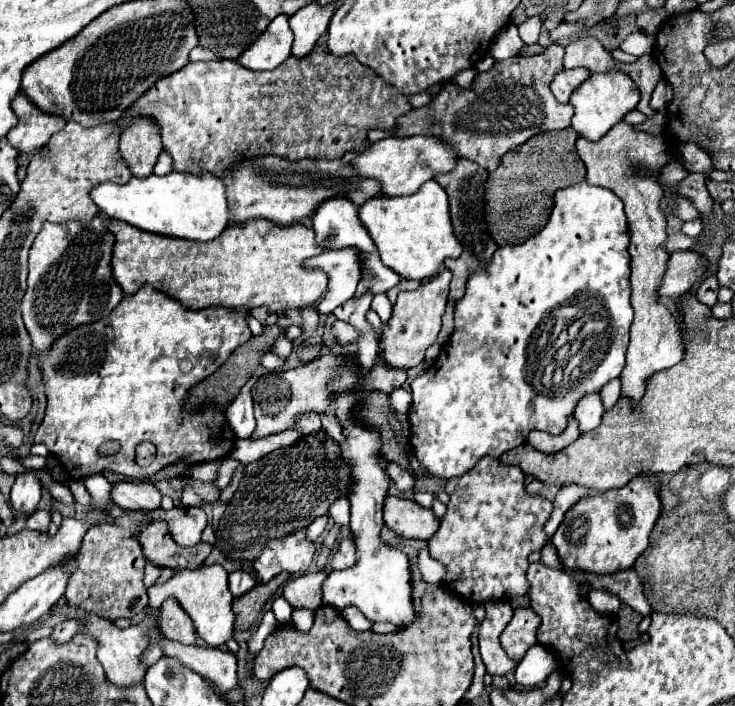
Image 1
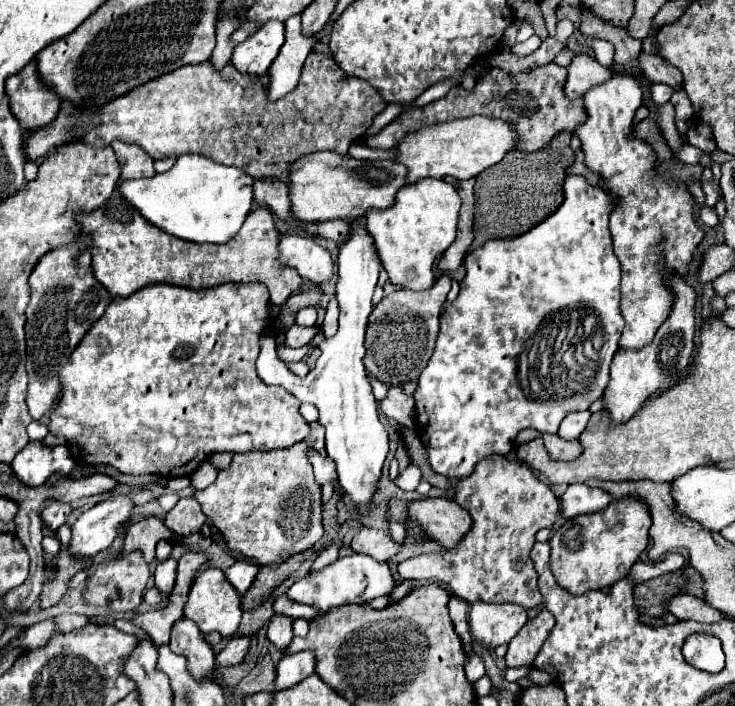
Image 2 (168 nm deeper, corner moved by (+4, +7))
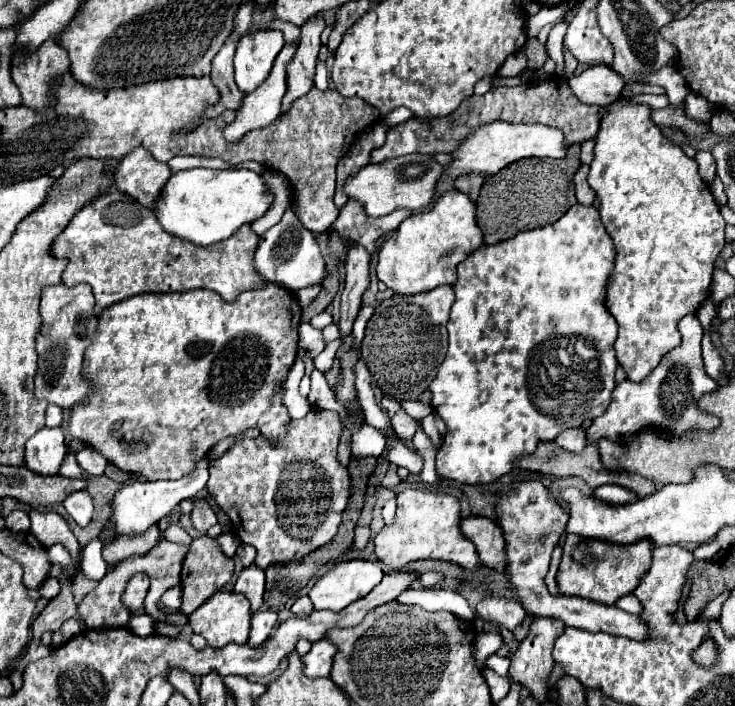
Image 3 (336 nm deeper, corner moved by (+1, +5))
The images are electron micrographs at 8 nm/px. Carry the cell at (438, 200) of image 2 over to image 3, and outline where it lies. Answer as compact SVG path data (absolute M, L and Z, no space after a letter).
M464 192L444 194L430 212L406 218L392 238L386 238L378 250L376 274L396 294L420 294L440 284L456 282L456 266L484 244L482 230L476 224L476 204Z

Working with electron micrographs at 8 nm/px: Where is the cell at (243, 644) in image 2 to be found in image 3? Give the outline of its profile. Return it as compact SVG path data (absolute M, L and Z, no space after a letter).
M258 610L252 614L252 630L248 646L260 646L274 632L278 624L278 614L274 610Z

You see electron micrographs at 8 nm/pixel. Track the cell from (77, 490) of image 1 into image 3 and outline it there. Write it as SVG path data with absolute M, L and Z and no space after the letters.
M196 498L196 508L192 512L192 522L194 522L194 528L198 532L206 532L208 528L212 528L218 520L216 520L216 514L214 510L208 506L208 502L204 498Z

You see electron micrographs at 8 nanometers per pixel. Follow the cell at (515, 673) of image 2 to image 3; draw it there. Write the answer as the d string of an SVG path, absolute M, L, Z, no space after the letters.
M490 654L486 660L486 668L492 668L500 676L508 676L508 658L498 656L498 654Z

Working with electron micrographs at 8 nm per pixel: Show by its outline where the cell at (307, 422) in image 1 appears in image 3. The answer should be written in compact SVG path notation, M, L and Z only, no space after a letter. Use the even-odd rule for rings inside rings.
M274 282L254 286L242 292L232 302L224 302L216 292L210 292L210 290L188 290L188 292L168 292L168 294L138 294L134 298L126 298L118 304L112 304L110 308L102 312L94 340L84 354L84 376L92 382L92 394L90 394L90 400L86 400L86 404L80 404L70 412L70 428L68 428L70 434L78 440L88 442L92 448L96 448L108 462L116 464L120 470L130 472L130 474L140 474L146 480L176 480L194 468L196 458L190 456L192 446L196 446L198 454L206 454L212 448L208 444L216 444L218 440L226 436L238 436L244 430L254 428L254 426L258 426L266 434L274 432L274 440L284 438L290 416L288 416L286 406L280 402L280 394L276 394L274 388L276 384L282 384L286 380L286 374L296 360L300 316L302 316L302 308L296 296L290 290ZM118 420L122 422L122 428L120 432L112 432L112 424ZM130 440L142 440L146 448L142 452L130 452L128 448L122 446L122 442L130 442Z

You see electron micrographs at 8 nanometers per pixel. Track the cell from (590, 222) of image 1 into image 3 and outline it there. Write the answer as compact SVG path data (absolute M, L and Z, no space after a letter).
M574 204L570 212L566 212L558 222L552 226L536 228L530 232L522 232L510 240L482 246L480 250L472 252L464 262L458 264L458 280L454 284L456 302L450 312L448 320L448 334L450 334L450 346L446 352L446 358L438 370L438 376L430 384L432 390L432 408L442 416L442 420L448 426L448 434L444 440L444 446L440 448L436 456L436 472L440 478L454 480L458 484L494 484L508 472L516 468L516 462L532 454L540 442L554 440L562 430L568 428L580 428L586 420L594 420L602 416L602 412L610 404L610 394L614 390L614 372L616 372L616 354L614 354L614 340L618 332L618 324L610 316L604 304L604 292L608 276L614 268L614 244L610 236L604 230L604 224L600 220L600 214L594 206L582 206Z

